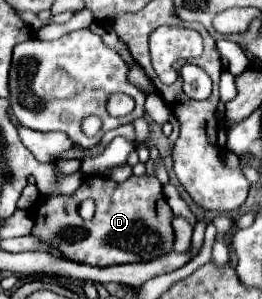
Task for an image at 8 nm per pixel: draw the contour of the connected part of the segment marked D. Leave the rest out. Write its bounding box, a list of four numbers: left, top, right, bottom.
[31,175,173,267]

